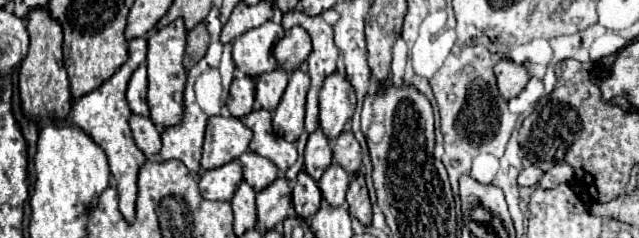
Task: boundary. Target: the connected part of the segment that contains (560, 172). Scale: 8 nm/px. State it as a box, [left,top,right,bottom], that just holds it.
[539,164,573,188]

